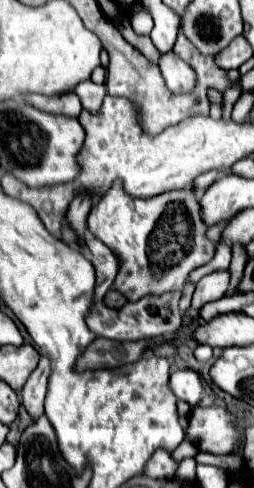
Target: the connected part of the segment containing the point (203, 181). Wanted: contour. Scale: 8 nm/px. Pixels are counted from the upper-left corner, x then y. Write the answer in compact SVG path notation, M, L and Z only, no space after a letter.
M209 170L209 172L205 172L205 174L201 174L195 182L193 182L193 190L197 192L197 194L201 194L201 192L205 192L215 180L219 178L219 170Z

